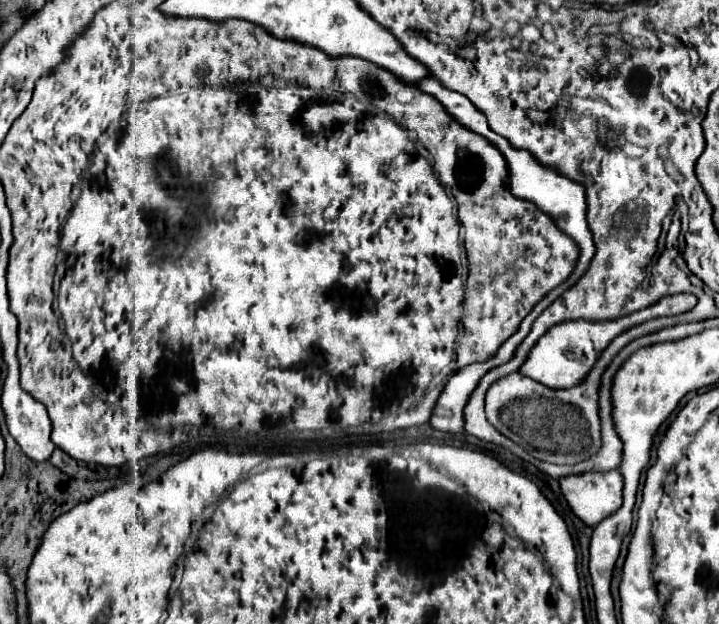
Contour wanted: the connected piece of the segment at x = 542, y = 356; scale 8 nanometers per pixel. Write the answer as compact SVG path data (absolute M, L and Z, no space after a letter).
M681 293L681 295L669 295L669 297L663 297L661 301L657 301L655 305L647 307L647 309L641 309L637 313L631 313L631 315L625 315L621 319L615 319L615 321L603 321L603 323L593 323L593 321L565 321L565 323L559 323L555 327L551 327L539 341L537 345L531 349L527 361L523 363L523 367L519 369L523 375L551 387L551 389L571 389L579 383L585 381L585 377L589 375L589 371L593 369L593 365L597 363L597 359L601 357L603 349L617 337L621 335L623 331L639 325L639 323L645 323L649 319L655 319L655 317L669 317L669 315L681 315L685 311L689 311L691 307L695 307L697 303L697 297L691 295L691 293Z

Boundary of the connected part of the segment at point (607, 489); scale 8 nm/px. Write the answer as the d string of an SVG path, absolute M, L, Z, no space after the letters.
M617 469L607 471L607 473L583 473L583 475L569 475L559 479L561 483L561 493L565 501L569 503L571 511L589 527L595 527L609 515L613 515L623 501L623 477Z

